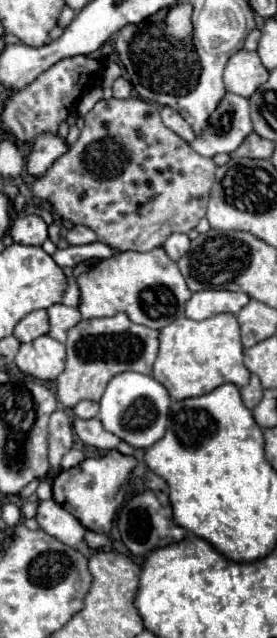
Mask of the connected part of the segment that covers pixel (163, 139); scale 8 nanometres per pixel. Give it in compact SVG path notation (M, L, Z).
M141 98L99 100L85 116L79 140L63 154L41 178L35 180L33 192L53 204L55 214L71 224L89 226L101 242L117 252L149 252L163 246L165 238L175 232L189 232L207 212L211 186L217 164L213 158L197 154L183 138L173 134L159 116L155 104Z

